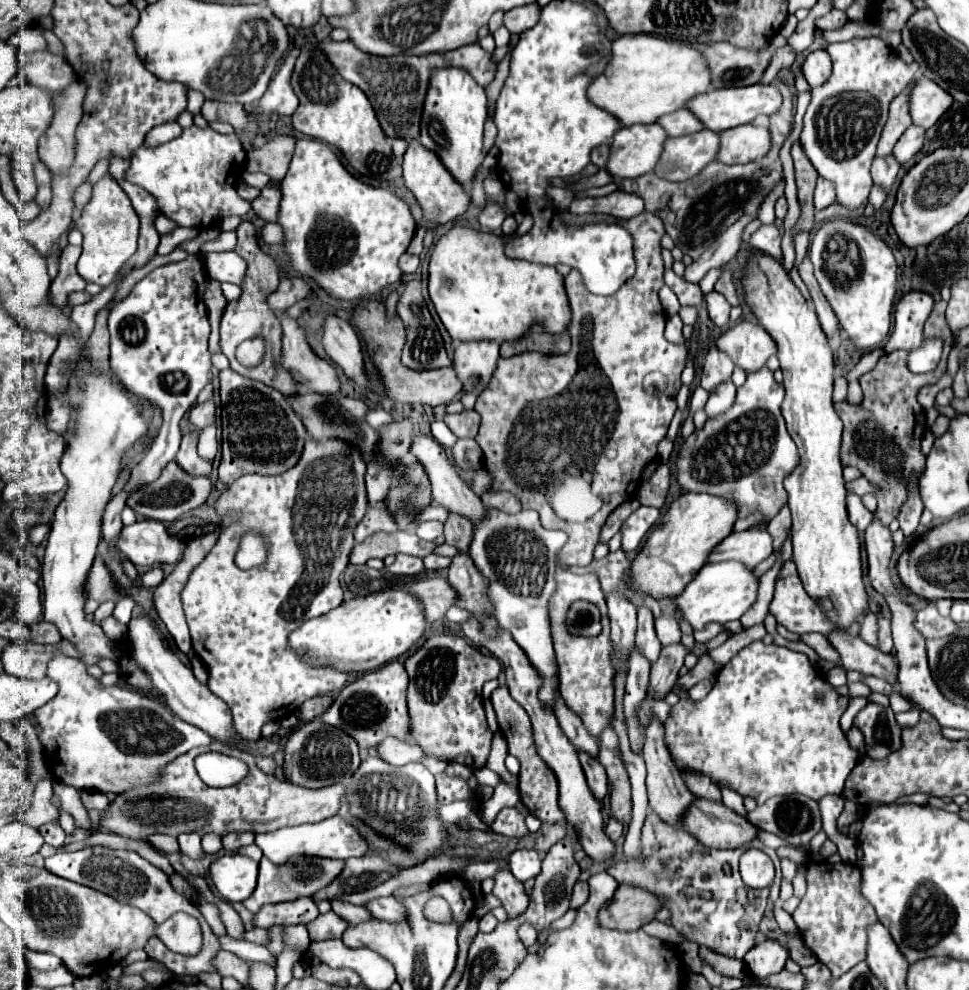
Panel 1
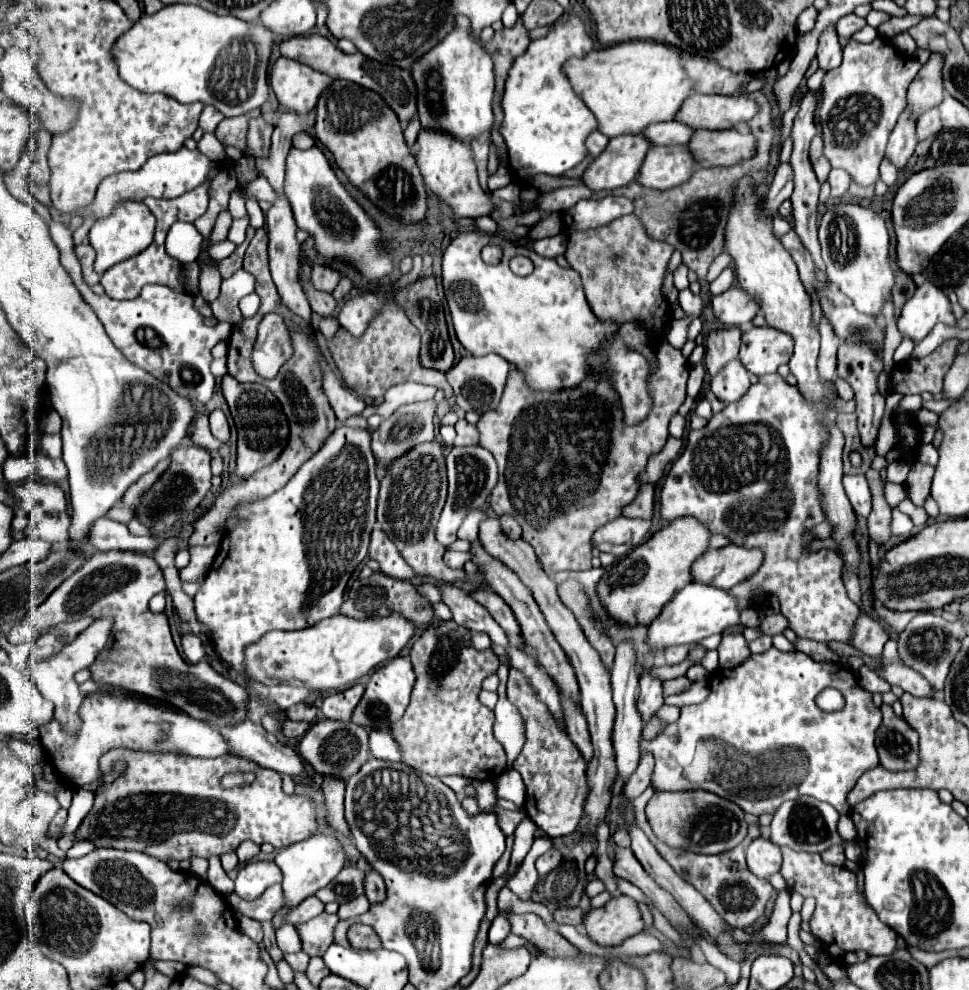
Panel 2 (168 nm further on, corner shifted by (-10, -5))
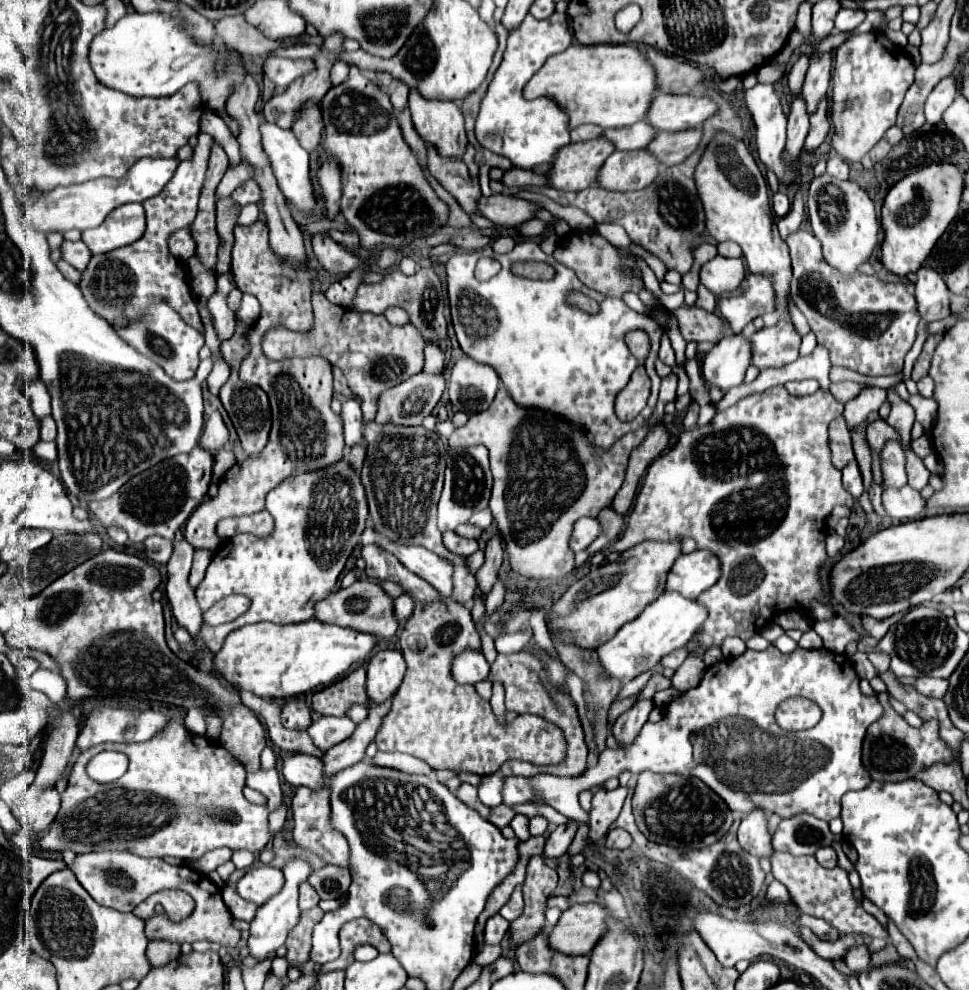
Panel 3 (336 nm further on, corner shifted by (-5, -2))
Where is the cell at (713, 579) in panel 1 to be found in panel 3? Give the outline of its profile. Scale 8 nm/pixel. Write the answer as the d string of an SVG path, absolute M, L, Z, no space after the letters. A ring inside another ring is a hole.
M663 593L659 599L647 605L643 613L635 617L635 621L629 621L615 633L615 637L599 645L597 655L603 673L611 679L625 683L653 669L661 661L661 657L665 657L675 649L685 647L693 637L693 633L697 631L697 627L705 621L705 617L707 617L707 609L703 609L697 601L689 601L679 593Z

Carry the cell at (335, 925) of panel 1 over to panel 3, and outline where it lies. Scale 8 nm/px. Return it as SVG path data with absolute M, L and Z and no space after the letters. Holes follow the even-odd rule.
M319 907L303 911L301 921L293 927L293 931L289 933L285 947L285 959L289 965L303 965L305 961L309 961L309 951L311 951L311 931L315 927L315 923L319 923L323 917L323 911Z

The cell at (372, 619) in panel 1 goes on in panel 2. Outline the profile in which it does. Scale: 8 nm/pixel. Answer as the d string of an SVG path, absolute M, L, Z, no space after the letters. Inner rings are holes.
M398 612L364 620L338 614L306 630L268 632L262 640L248 646L246 670L252 678L268 686L290 684L310 690L336 690L358 682L380 664L394 660L414 634L416 626Z

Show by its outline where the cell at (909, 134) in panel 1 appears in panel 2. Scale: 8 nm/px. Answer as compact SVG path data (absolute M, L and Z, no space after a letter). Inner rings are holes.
M936 108L924 112L916 122L916 138L918 138L918 142L922 142L922 140L926 140L930 136L936 136L940 130L942 130L942 124L940 124Z

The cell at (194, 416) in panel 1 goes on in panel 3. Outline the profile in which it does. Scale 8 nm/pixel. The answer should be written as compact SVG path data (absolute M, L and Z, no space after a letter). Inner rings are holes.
M215 411L207 423L205 423L205 429L203 429L203 435L201 435L201 441L199 441L199 447L209 451L209 453L215 453L219 451L221 447L225 447L229 441L229 429L225 427L219 411Z

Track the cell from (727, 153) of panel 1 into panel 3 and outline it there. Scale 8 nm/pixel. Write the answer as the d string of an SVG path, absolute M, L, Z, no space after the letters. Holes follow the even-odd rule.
M687 129L687 131L677 131L677 133L667 133L659 131L655 135L655 141L647 145L649 153L655 153L659 157L659 163L663 165L679 165L685 157L689 157L701 139L699 129Z

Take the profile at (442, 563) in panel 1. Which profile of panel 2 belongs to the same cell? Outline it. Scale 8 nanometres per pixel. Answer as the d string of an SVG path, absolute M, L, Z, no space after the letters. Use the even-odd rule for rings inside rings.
M446 552L444 554L444 564L450 566L450 568L462 568L468 558L470 558L468 552Z

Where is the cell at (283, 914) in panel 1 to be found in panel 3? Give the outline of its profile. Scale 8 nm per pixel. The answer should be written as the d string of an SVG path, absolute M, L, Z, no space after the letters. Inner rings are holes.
M309 883L299 885L299 907L305 911L305 909L315 907L317 903L319 903L319 895L315 893L315 889Z

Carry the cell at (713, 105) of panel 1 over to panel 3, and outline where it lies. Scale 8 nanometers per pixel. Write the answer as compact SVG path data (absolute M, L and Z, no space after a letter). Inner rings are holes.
M655 95L645 121L655 125L657 131L683 131L703 125L717 111L717 105L707 97L689 95Z

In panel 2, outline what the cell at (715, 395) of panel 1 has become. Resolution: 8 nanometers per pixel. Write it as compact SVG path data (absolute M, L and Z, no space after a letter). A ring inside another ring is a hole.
M734 360L724 368L724 372L720 372L720 376L712 378L710 388L716 394L716 398L722 400L724 404L736 402L750 388L750 374L740 364L740 360Z

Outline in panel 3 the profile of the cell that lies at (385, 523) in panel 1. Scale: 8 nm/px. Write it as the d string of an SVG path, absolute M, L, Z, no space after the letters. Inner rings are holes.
M365 545L361 557L365 559L365 573L369 579L399 583L415 603L415 609L413 609L411 617L407 619L401 639L399 639L403 657L407 661L407 673L405 673L401 687L395 693L393 707L387 713L387 717L383 719L383 725L375 737L377 749L409 753L413 757L423 759L433 769L463 769L463 771L471 771L471 773L477 773L483 777L497 773L501 763L505 763L509 759L529 761L535 765L561 763L567 755L567 747L565 747L563 731L557 725L551 725L547 719L543 719L539 715L519 715L513 719L513 723L509 727L501 727L491 711L489 701L481 699L473 685L457 685L453 681L451 669L449 669L453 657L457 653L461 653L465 647L475 647L475 649L481 647L479 633L471 619L471 611L465 605L437 593L437 589L431 583L423 581L421 577L417 577L415 573L405 569L399 563L399 559L395 559L391 553L385 553L377 545Z

